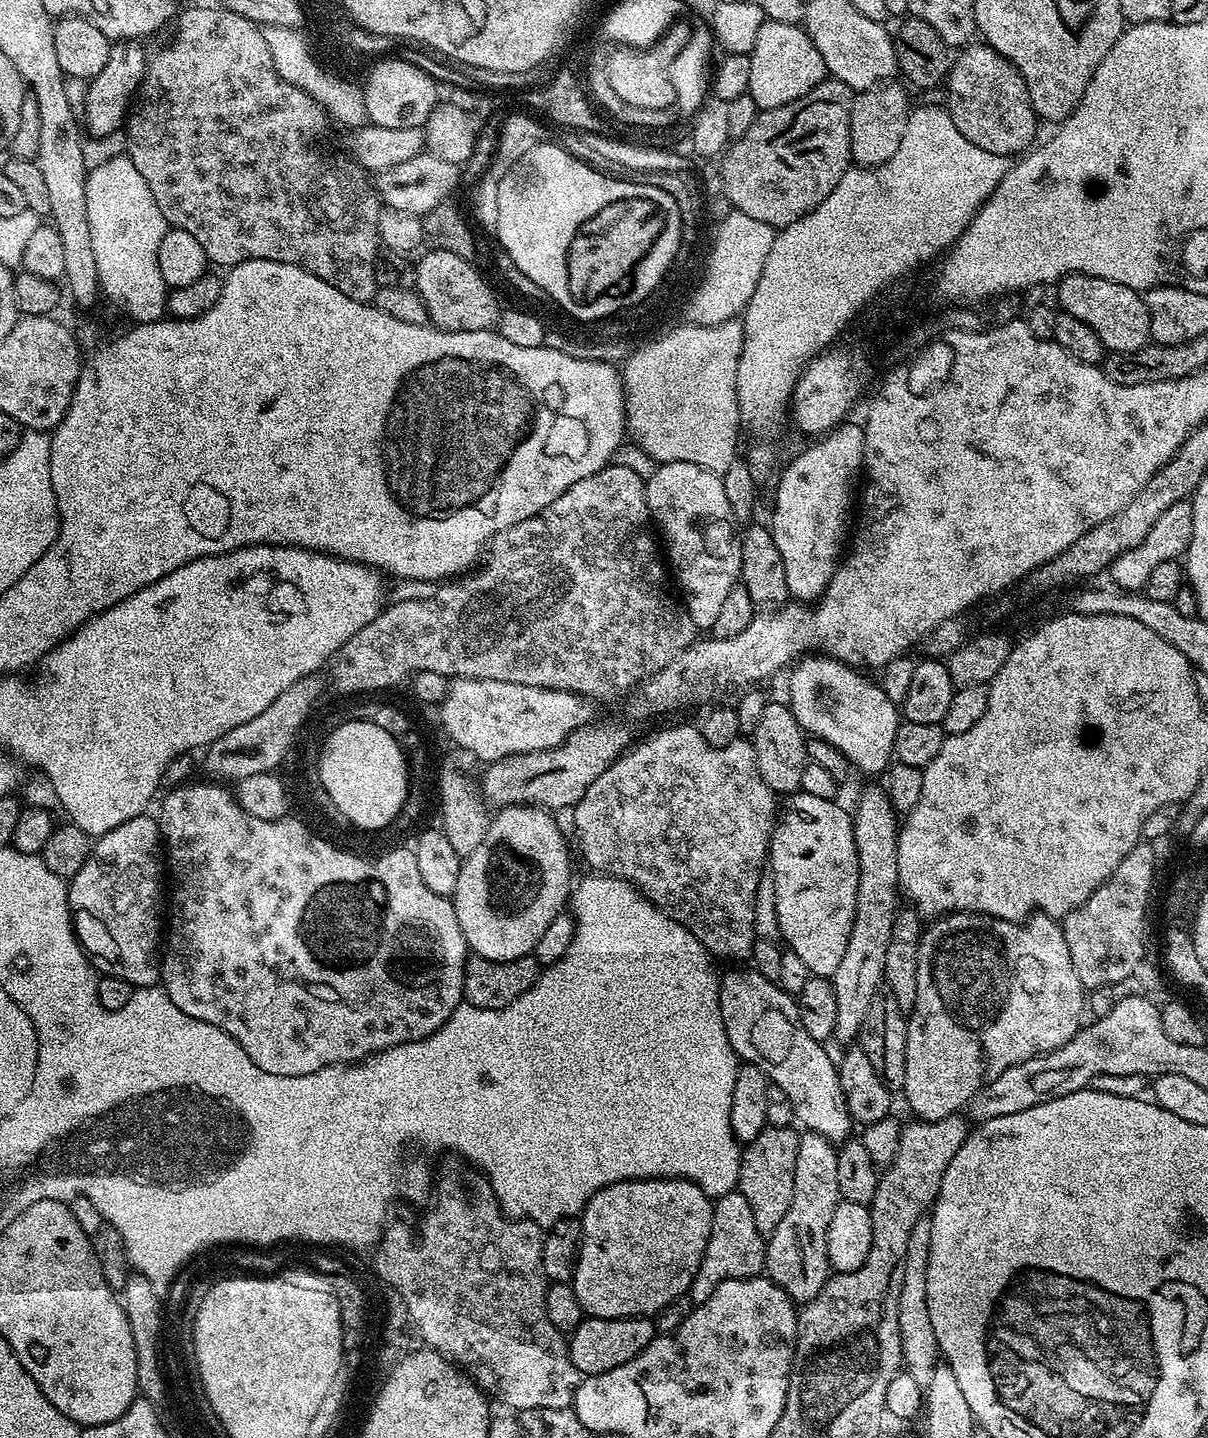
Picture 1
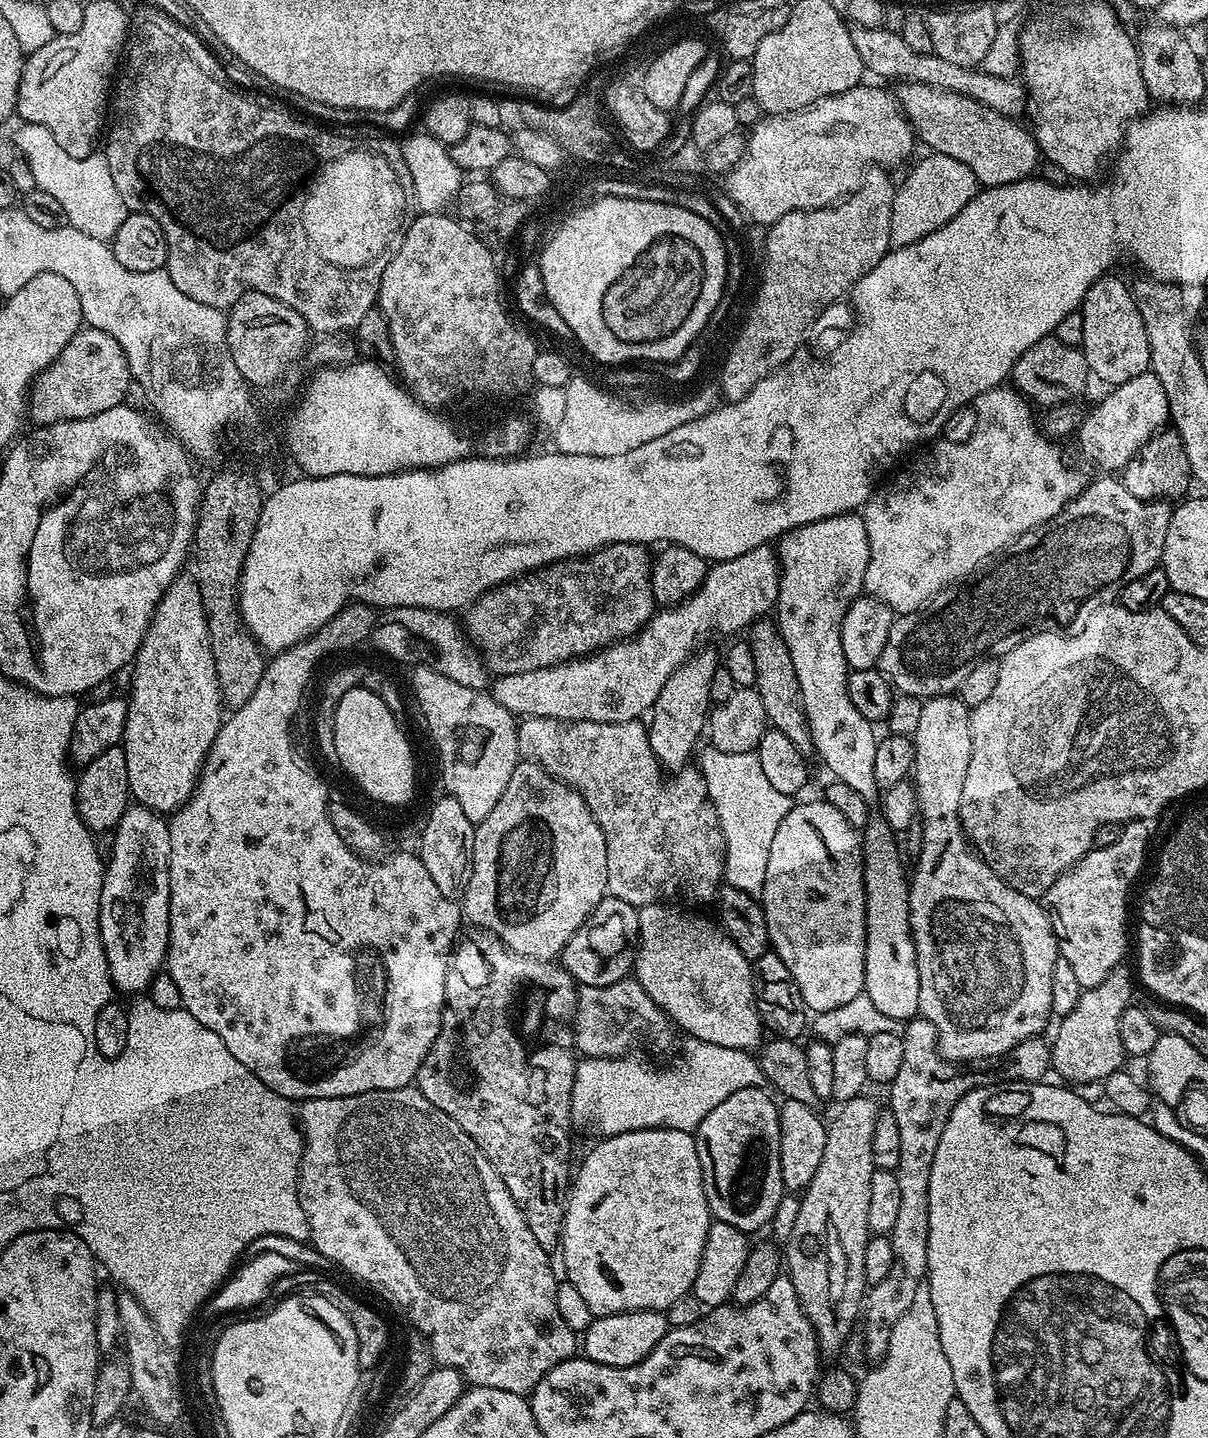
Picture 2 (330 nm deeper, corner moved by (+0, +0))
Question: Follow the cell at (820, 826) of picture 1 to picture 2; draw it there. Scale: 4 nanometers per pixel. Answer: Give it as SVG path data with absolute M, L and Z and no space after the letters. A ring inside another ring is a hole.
M817 798L813 804L797 803L782 818L770 846L770 862L766 862L762 907L771 947L786 962L786 970L794 974L809 1013L834 1010L834 1006L842 1006L864 991L866 898L862 836L834 806Z

